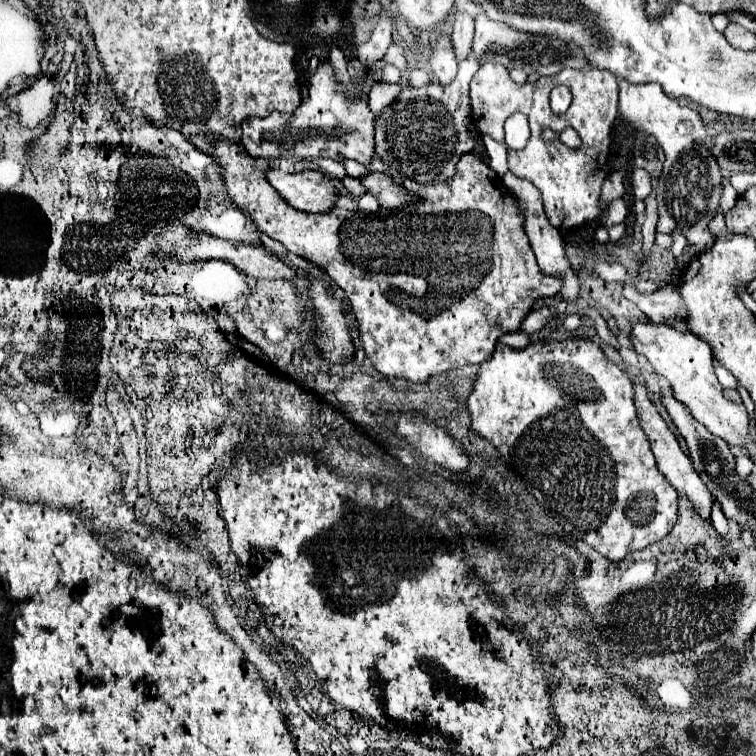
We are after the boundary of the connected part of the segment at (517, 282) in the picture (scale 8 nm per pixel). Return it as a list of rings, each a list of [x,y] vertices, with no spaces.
[[[191,136],[191,142],[199,148],[203,148],[205,152],[211,152],[211,156],[215,156],[217,164],[221,166],[223,172],[223,180],[225,186],[229,190],[231,200],[253,218],[253,222],[257,224],[257,228],[267,234],[269,238],[279,240],[291,254],[297,254],[301,258],[305,258],[307,262],[319,266],[321,270],[325,270],[325,274],[347,294],[347,298],[351,300],[355,312],[357,312],[357,320],[361,326],[361,340],[365,344],[365,352],[367,358],[371,360],[371,364],[375,366],[375,370],[379,370],[383,376],[389,378],[405,378],[409,382],[427,382],[431,376],[443,374],[445,370],[451,368],[463,368],[469,364],[481,364],[485,360],[491,358],[493,348],[499,340],[499,336],[509,334],[509,332],[519,332],[521,322],[525,320],[525,316],[531,312],[533,304],[539,298],[547,298],[547,296],[555,296],[561,288],[561,280],[547,276],[547,274],[539,274],[539,266],[535,260],[535,254],[531,250],[529,238],[525,234],[523,228],[523,212],[517,206],[513,194],[505,188],[505,184],[501,182],[501,178],[487,166],[483,164],[479,158],[475,158],[473,154],[463,154],[459,164],[457,164],[457,172],[455,176],[451,176],[449,180],[445,180],[443,184],[417,184],[413,178],[405,178],[403,186],[411,188],[411,192],[419,192],[419,196],[423,196],[423,204],[415,204],[415,208],[395,208],[395,210],[377,210],[377,212],[353,212],[353,210],[343,210],[343,208],[333,208],[331,212],[325,214],[309,214],[309,212],[301,212],[291,208],[283,196],[279,196],[279,192],[267,182],[265,172],[271,170],[271,160],[255,160],[253,156],[247,156],[247,152],[243,148],[239,148],[239,144],[233,144],[229,140],[221,140],[221,138],[213,138],[213,136]]]

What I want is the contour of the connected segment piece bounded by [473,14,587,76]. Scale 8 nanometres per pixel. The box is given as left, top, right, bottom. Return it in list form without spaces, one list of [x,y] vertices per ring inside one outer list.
[[[479,14],[475,20],[473,52],[479,60],[479,64],[497,62],[497,64],[503,64],[507,70],[521,68],[527,74],[537,72],[539,76],[553,76],[557,72],[561,72],[563,68],[585,68],[587,66],[583,50],[577,44],[561,42],[557,38],[547,38],[547,36],[539,36],[539,34],[519,32],[505,22],[495,22],[495,20],[487,18],[485,14]]]

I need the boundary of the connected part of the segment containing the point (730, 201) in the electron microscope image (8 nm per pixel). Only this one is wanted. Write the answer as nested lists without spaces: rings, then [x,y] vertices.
[[[725,178],[723,180],[723,196],[721,196],[721,210],[729,210],[729,208],[733,208],[735,206],[735,202],[737,202],[737,192],[733,190],[733,186],[729,184],[729,180]]]

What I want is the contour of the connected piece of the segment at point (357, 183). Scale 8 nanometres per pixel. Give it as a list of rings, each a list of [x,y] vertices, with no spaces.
[[[345,176],[345,178],[343,178],[343,184],[345,184],[345,188],[347,188],[351,194],[355,194],[355,196],[361,196],[361,194],[365,194],[365,192],[367,192],[367,188],[361,184],[361,180],[359,180],[359,178]]]

